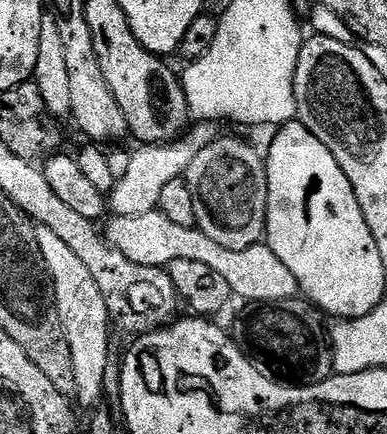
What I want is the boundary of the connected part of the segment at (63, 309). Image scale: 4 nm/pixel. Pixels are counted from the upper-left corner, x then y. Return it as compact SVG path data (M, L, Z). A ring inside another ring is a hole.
M37 228L37 241L41 261L53 286L53 301L57 303L59 322L63 326L63 334L67 338L67 346L71 350L71 366L75 370L75 400L78 405L93 410L102 403L105 395L106 367L111 363L109 356L109 332L111 321L109 311L103 302L103 294L99 286L95 286L95 278L91 272L60 238L51 230Z

